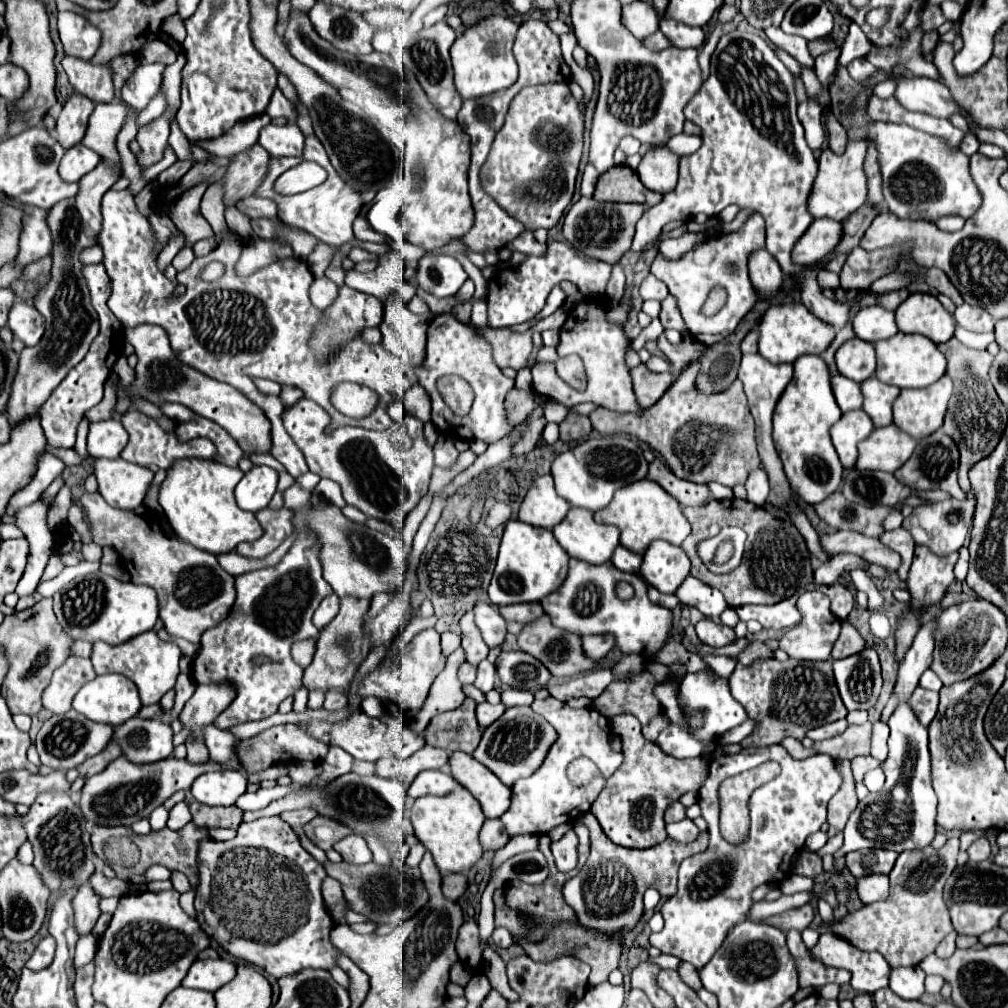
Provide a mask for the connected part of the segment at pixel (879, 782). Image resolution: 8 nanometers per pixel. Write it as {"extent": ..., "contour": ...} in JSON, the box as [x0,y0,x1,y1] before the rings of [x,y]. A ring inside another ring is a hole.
{"extent":[865,767,885,791],"contour":[[[877,767],[877,769],[873,769],[873,771],[869,771],[867,775],[865,775],[865,787],[869,789],[869,791],[881,791],[883,789],[883,781],[885,781],[885,775],[883,775],[883,771]]]}

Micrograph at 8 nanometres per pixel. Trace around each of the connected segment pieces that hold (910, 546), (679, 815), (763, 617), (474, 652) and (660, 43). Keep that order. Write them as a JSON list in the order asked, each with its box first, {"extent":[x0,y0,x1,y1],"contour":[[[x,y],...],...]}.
[{"extent":[881,529,915,579],"contour":[[[899,529],[899,531],[889,531],[889,533],[883,533],[881,535],[881,541],[891,547],[893,551],[897,551],[901,555],[901,567],[897,571],[899,579],[907,579],[907,571],[911,567],[911,559],[913,559],[913,549],[915,549],[915,541],[913,537],[909,535],[907,529]]]},{"extent":[665,801,685,823],"contour":[[[675,801],[665,811],[665,823],[673,823],[673,821],[681,821],[681,819],[685,819],[685,807],[679,801]]]},{"extent":[737,595,801,629],"contour":[[[797,595],[775,603],[775,605],[741,605],[737,607],[737,615],[741,621],[759,621],[765,629],[789,629],[795,627],[801,621],[799,609],[797,609]]]},{"extent":[459,611,489,665],"contour":[[[467,611],[467,613],[461,617],[459,625],[461,625],[461,647],[465,649],[465,657],[467,657],[469,663],[479,665],[479,661],[487,657],[489,647],[487,647],[487,643],[483,641],[481,631],[477,629],[477,625],[475,625],[475,621],[473,621],[473,613]]]},{"extent":[643,31,671,51],"contour":[[[661,31],[653,33],[653,37],[647,37],[643,43],[645,43],[645,47],[649,47],[649,49],[653,49],[653,51],[663,51],[663,49],[671,47],[671,41],[669,41]]]}]

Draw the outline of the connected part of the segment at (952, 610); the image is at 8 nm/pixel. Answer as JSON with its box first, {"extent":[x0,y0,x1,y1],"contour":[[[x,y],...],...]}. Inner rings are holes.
{"extent":[931,599,1007,685],"contour":[[[985,599],[965,601],[941,611],[935,627],[935,649],[931,669],[939,675],[943,685],[963,681],[973,673],[987,669],[1007,645],[1007,617],[999,607]]]}

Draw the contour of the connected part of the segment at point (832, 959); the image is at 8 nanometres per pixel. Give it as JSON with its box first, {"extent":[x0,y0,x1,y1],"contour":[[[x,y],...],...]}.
{"extent":[809,935,889,995],"contour":[[[821,935],[817,945],[809,951],[826,966],[851,971],[851,987],[859,993],[873,995],[889,983],[889,965],[879,953],[859,951],[837,935]]]}

